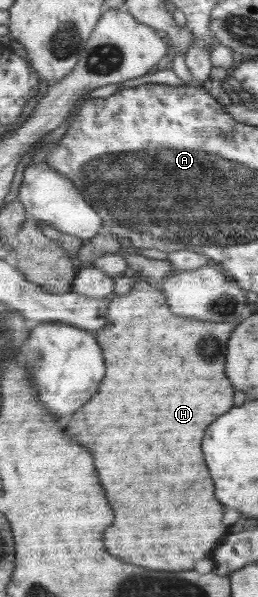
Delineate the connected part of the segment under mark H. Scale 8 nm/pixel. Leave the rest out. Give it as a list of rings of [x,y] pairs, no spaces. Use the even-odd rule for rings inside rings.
[[[136,280],[134,284],[135,287],[131,293],[117,296],[110,301],[109,323],[103,331],[96,333],[96,339],[98,343],[103,343],[103,351],[107,351],[107,359],[109,359],[107,379],[103,379],[103,387],[99,387],[99,395],[95,395],[95,399],[91,399],[91,403],[87,403],[85,407],[79,407],[75,415],[71,415],[67,431],[71,431],[71,435],[75,435],[79,443],[87,443],[87,447],[95,451],[95,459],[99,459],[99,479],[103,479],[103,487],[107,487],[107,495],[111,495],[111,507],[115,507],[115,527],[107,531],[107,551],[111,551],[111,555],[119,555],[119,559],[127,559],[127,563],[139,563],[141,567],[149,567],[155,571],[195,571],[195,567],[199,567],[199,563],[203,563],[203,559],[211,555],[211,551],[219,547],[219,543],[223,543],[223,535],[227,535],[227,525],[223,525],[225,507],[213,497],[213,481],[203,461],[201,439],[209,423],[213,423],[219,415],[227,413],[229,409],[235,409],[235,395],[239,395],[239,389],[233,387],[223,365],[227,361],[225,359],[227,341],[231,337],[231,331],[237,325],[205,323],[205,321],[177,317],[171,313],[166,295],[156,288],[156,283]],[[111,359],[117,359],[117,365],[113,365]]]

